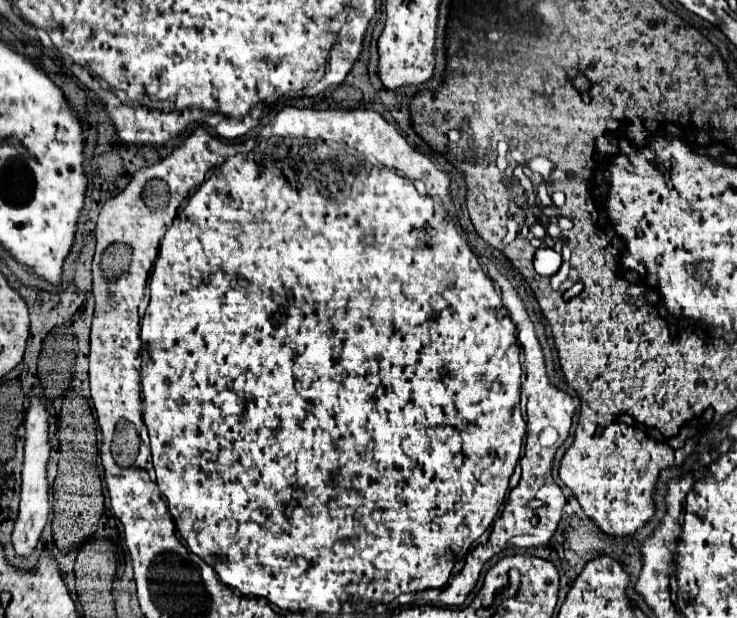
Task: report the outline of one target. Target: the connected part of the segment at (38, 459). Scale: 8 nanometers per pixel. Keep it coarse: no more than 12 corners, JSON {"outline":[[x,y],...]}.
{"outline":[[47,403],[25,415],[25,463],[11,543],[29,557],[47,523]]}

